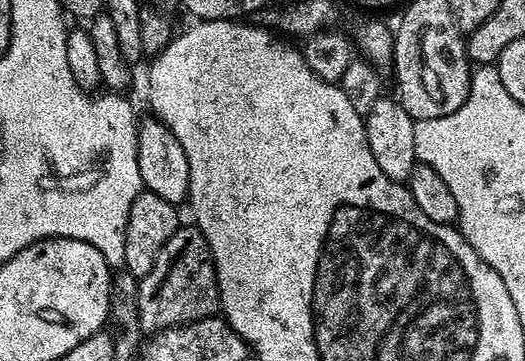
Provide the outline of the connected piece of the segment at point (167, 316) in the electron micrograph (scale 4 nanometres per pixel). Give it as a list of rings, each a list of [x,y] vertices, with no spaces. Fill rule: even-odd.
[[[197,225],[179,226],[178,232],[160,249],[152,273],[138,280],[138,324],[143,332],[157,333],[211,318],[219,310],[218,274],[208,241]]]

